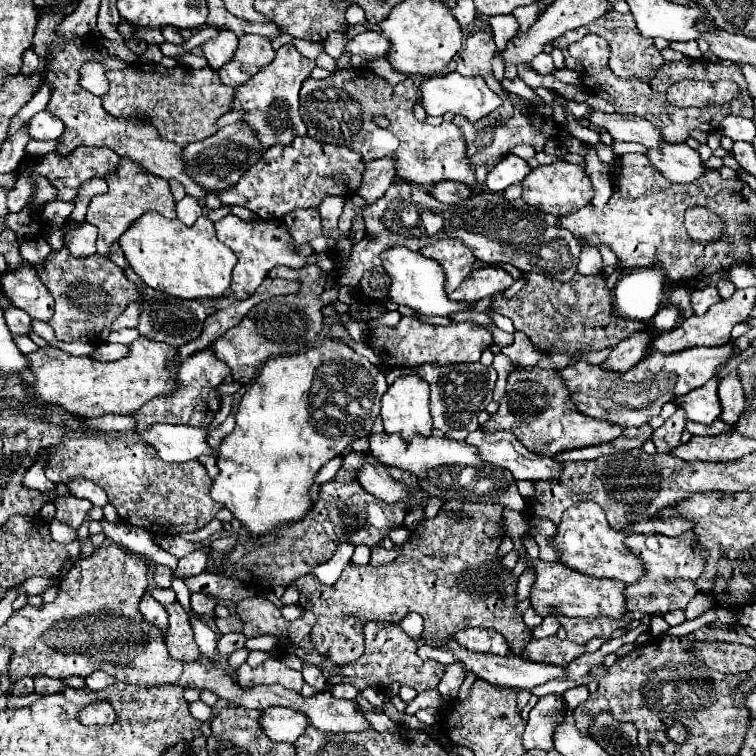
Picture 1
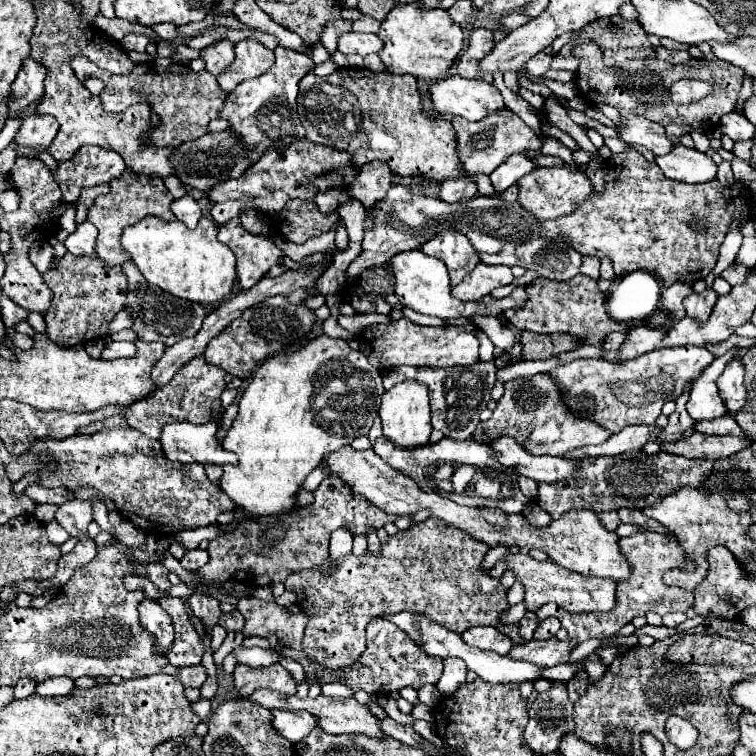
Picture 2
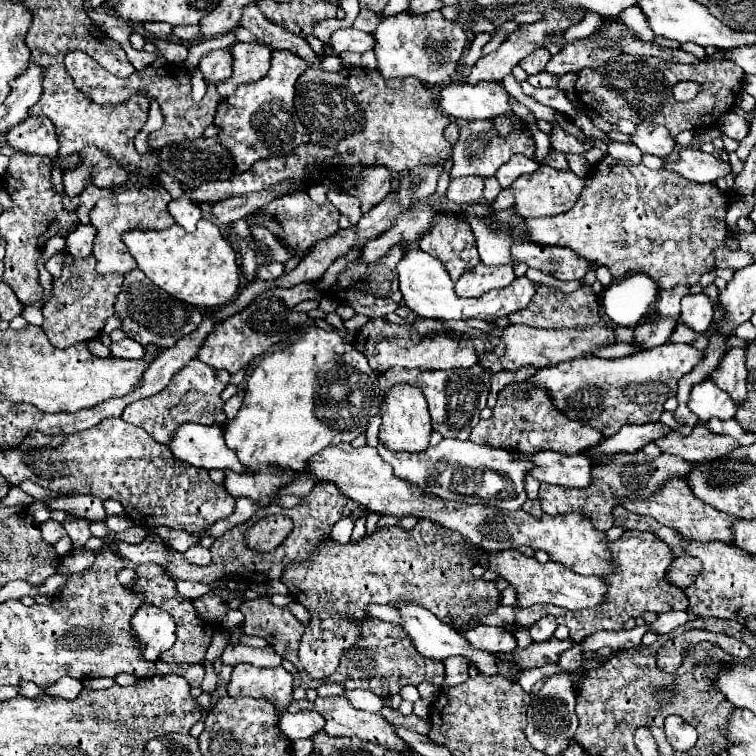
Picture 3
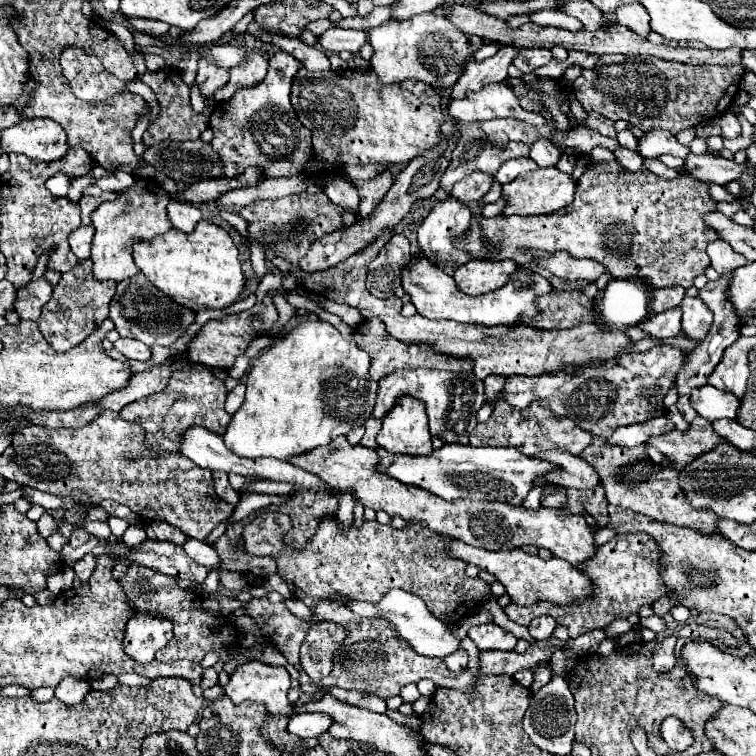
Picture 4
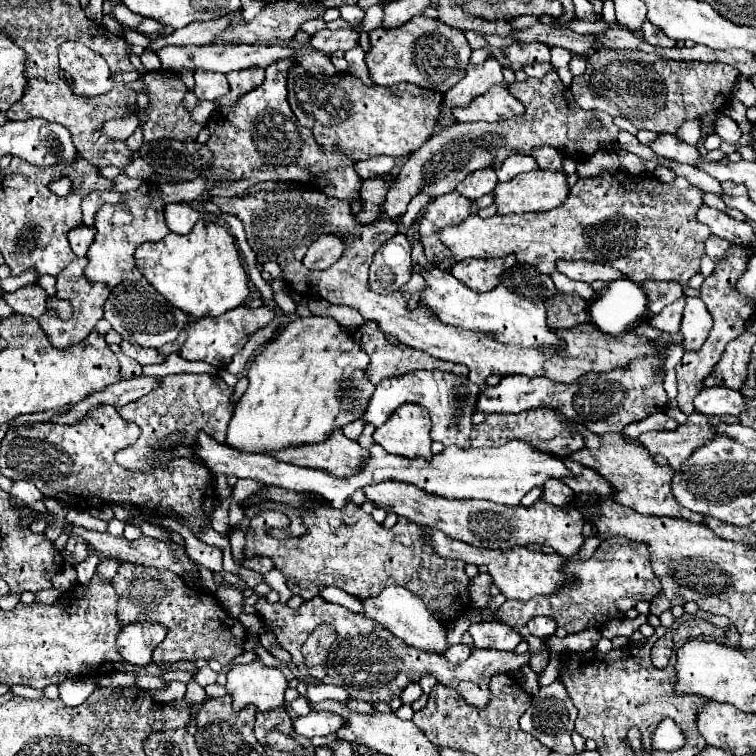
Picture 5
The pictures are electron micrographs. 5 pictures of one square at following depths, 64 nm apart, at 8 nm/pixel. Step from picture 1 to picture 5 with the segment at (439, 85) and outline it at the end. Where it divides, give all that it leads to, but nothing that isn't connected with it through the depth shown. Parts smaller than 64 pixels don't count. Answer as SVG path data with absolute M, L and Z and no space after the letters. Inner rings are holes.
M492 86L484 96L478 96L470 106L452 110L458 122L500 122L524 112L524 106L506 88Z

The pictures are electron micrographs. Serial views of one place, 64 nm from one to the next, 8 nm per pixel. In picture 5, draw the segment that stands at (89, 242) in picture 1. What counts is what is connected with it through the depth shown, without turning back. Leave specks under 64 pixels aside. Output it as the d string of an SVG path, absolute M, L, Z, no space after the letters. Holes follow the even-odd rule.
M76 226L68 232L67 238L70 240L70 247L76 256L84 256L88 246L92 244L96 236L96 228L88 228L88 226Z

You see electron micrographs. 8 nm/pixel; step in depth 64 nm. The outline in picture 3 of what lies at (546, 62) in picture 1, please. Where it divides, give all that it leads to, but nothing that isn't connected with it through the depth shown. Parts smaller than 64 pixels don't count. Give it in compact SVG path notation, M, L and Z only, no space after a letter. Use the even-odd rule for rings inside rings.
M538 48L532 54L528 54L518 66L526 70L526 74L538 74L544 70L546 62L550 60L550 52L546 48Z

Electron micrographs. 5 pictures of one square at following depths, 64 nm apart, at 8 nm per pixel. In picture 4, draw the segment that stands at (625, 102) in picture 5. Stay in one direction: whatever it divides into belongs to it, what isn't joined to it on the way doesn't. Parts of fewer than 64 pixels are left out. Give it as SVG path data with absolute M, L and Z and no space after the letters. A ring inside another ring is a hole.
M602 54L598 56L598 64L592 70L582 70L582 76L572 82L572 90L586 112L596 110L610 120L628 120L642 132L668 130L670 134L678 134L688 126L698 126L704 120L720 116L734 100L742 82L742 74L744 68L740 66L690 66L642 54Z

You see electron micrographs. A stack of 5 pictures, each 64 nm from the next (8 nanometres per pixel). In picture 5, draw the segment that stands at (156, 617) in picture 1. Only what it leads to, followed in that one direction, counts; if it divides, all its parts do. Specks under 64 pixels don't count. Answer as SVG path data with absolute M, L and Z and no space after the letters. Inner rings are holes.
M136 622L120 630L116 648L124 658L124 662L132 666L146 666L152 660L152 652L156 644L160 644L164 636L166 636L166 628L162 624Z

